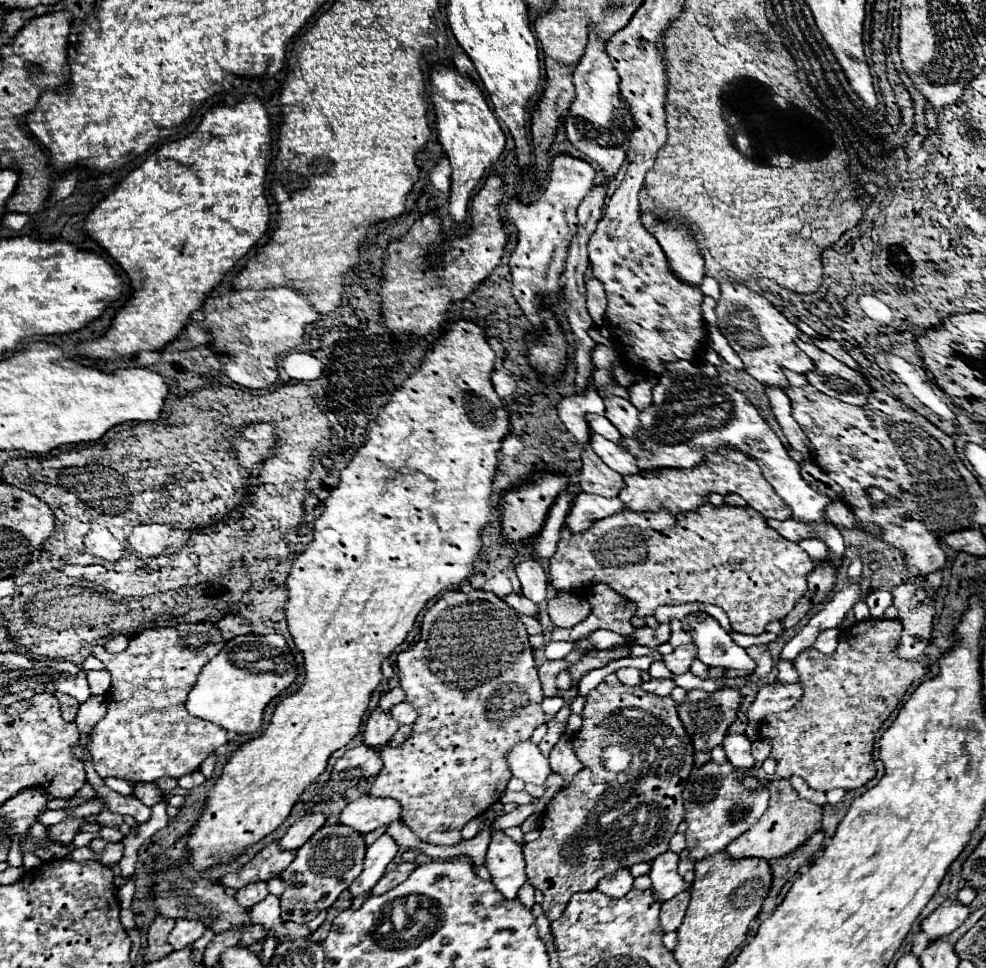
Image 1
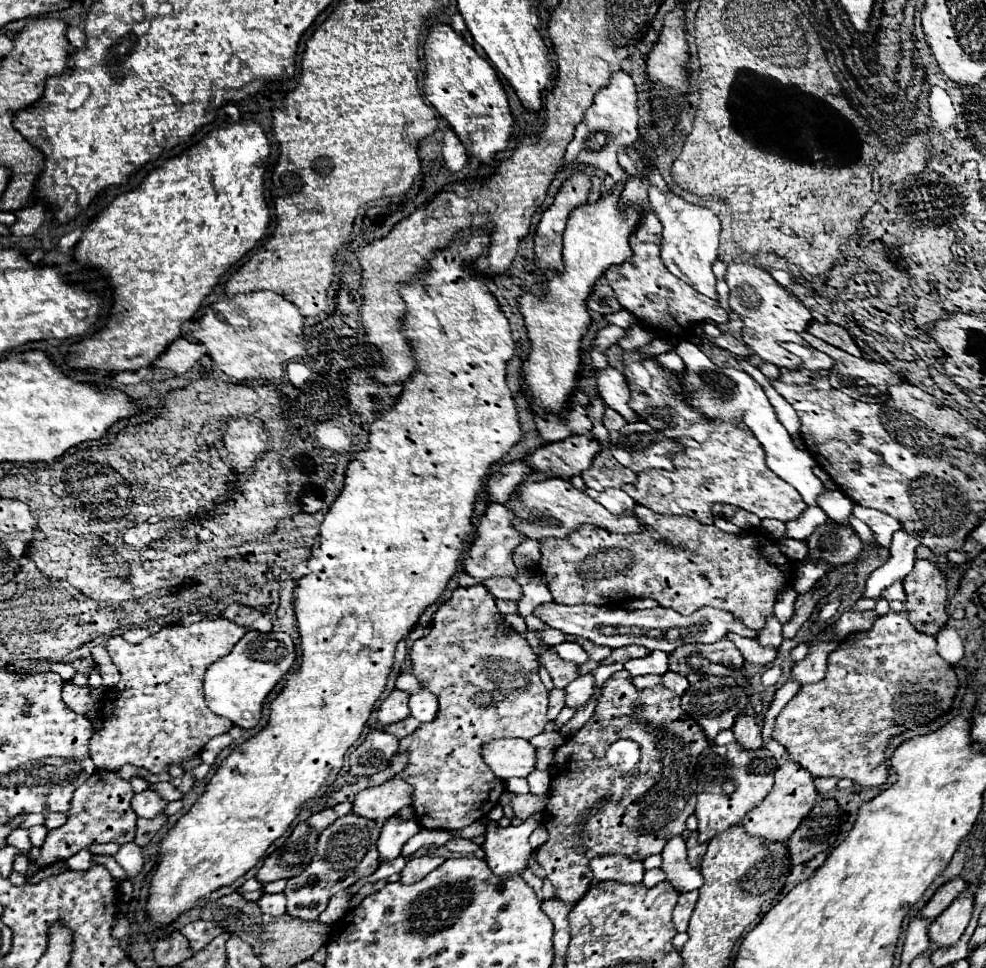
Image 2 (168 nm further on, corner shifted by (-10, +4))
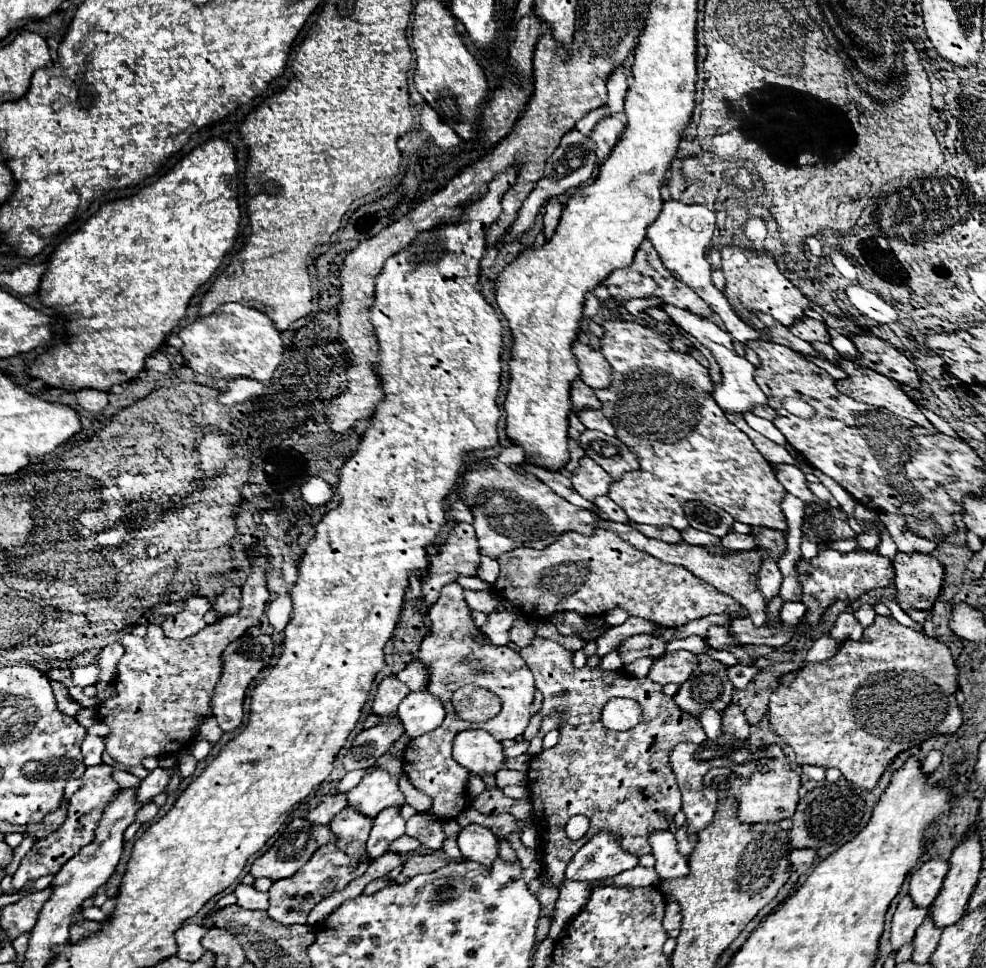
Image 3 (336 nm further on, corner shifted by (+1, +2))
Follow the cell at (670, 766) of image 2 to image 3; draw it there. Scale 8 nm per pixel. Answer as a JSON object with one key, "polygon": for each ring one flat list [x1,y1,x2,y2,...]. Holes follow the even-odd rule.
{"polygon":[[536,638,528,648,522,648,520,654,534,674,536,688,544,694,542,714,550,714,556,708,566,710,558,728,558,744,532,756,528,770,534,826,540,832,540,880,560,888,566,882,564,870,572,856,602,830,616,836,622,850,634,856,648,854,650,834,668,830,670,820,674,820,682,806,682,794,670,766,672,748,680,742,702,744,706,740,702,724,694,716,680,712,674,698,666,696,662,686,650,678,636,678,622,674,620,670,604,672,586,666,576,670,572,666,574,654,552,640],[614,696,634,698,640,702,644,712,642,722,626,732,604,728,600,712],[576,814,588,816,590,828,584,838,574,842,566,836,564,826]]}

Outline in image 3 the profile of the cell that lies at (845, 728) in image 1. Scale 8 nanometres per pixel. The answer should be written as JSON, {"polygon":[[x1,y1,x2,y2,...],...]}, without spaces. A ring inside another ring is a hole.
{"polygon":[[876,616,874,624,870,624,868,628,864,628,864,636,862,640,854,642,854,640,844,640,838,648,838,652,830,658,830,660,824,660,824,662,816,662,816,664,808,664,804,666,796,678,790,682,790,686,786,688,778,688,772,698,770,698,770,708,768,708,768,720,770,720,770,726,772,730,794,750,796,754,796,762,800,766,804,764,812,764,812,766,824,766,824,768,838,768,842,772,842,776,852,782,854,786,858,788,864,788,864,790,872,790,878,782,878,778,882,776,882,772,888,768,888,764,892,762,892,758,896,754,900,754,902,750,908,750,924,740,928,740,930,736,938,736,938,734,952,734,960,728,962,724,962,710,956,702,956,690,958,690,958,680,956,680,956,664,954,664,954,658,948,650,946,644,942,644,940,640,936,638,930,638,922,632,916,632,900,622,896,622,892,616]]}

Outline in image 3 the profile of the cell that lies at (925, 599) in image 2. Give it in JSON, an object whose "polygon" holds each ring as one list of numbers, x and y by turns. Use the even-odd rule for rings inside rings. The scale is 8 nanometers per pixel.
{"polygon":[[896,554,894,562,894,586,896,586,896,602,900,604,900,608,916,622,916,624,924,624,930,618,932,612,932,604,934,598,938,598,940,590,942,590,942,578,944,578,944,568,942,564,930,556,930,554,912,554,912,556,900,556]]}

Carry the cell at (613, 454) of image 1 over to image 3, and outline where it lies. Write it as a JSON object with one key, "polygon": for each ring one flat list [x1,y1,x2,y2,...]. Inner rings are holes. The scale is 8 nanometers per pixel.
{"polygon":[[576,378,572,382,572,390,570,390,570,400,572,400,572,410,576,414,580,414,582,410,600,410,602,404,596,398,594,390,588,388,580,378]]}

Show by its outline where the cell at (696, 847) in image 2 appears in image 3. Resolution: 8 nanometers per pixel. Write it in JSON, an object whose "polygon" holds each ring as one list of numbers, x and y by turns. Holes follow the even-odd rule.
{"polygon":[[680,828,676,832,676,842,678,842,678,852,682,856,690,856,694,846,696,846,696,834,688,834,686,828]]}

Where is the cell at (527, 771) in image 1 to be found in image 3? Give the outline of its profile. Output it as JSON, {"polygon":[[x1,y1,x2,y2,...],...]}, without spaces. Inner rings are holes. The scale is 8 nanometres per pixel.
{"polygon":[[464,730,454,740,454,758,458,764,480,778,496,774,506,764,504,748,484,730]]}

